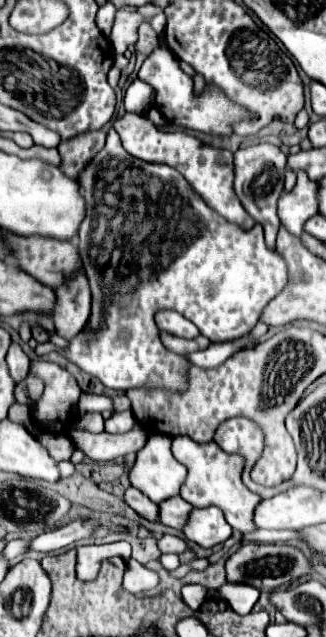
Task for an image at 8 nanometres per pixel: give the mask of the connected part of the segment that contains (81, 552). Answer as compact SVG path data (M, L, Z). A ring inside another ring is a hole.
M113 542L103 546L79 546L77 548L77 578L89 582L101 570L101 564L113 556L129 560L131 546L129 542Z

